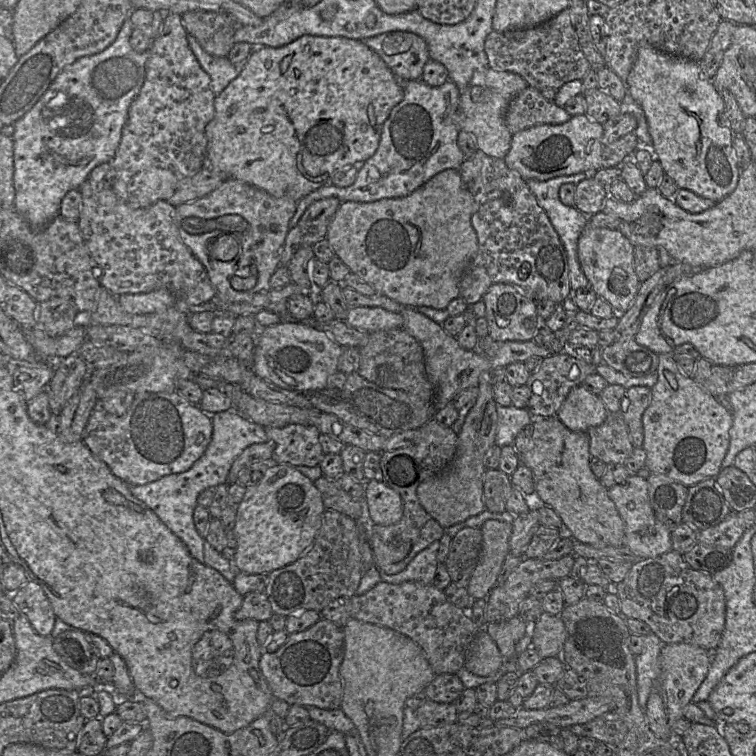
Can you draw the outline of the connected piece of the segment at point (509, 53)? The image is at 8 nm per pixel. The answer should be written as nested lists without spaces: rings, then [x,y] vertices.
[[[567,7],[553,18],[527,29],[492,31],[486,37],[484,50],[493,70],[508,71],[520,75],[538,90],[558,90],[565,83],[582,80],[591,69],[579,46]]]

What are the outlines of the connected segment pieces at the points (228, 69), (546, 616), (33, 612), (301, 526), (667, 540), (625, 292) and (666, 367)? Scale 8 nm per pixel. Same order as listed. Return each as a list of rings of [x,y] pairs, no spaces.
[[[187,33],[187,43],[202,69],[210,77],[210,88],[219,95],[240,73],[244,63],[232,63],[227,57],[207,53],[192,35]]]
[[[543,612],[540,619],[532,626],[533,647],[544,659],[559,657],[566,640],[566,628],[560,616]]]
[[[28,581],[11,597],[20,614],[27,617],[35,632],[41,636],[50,636],[56,615],[42,587],[34,581]]]
[[[291,465],[272,466],[263,473],[259,483],[247,485],[236,511],[233,533],[237,542],[233,564],[245,574],[270,574],[299,559],[313,544],[322,526],[325,512],[319,490],[313,482]]]
[[[631,475],[623,483],[609,488],[608,492],[624,523],[624,546],[641,559],[655,558],[672,550],[671,531],[657,519],[651,507],[647,479]]]
[[[588,222],[579,237],[577,253],[589,287],[598,298],[607,301],[617,314],[626,312],[641,284],[634,270],[634,246],[630,241],[619,230],[596,227]]]
[[[671,353],[659,354],[658,381],[651,388],[651,401],[643,413],[643,448],[646,451],[645,466],[651,473],[664,474],[676,482],[691,487],[705,479],[716,478],[730,444],[733,416],[712,394],[693,378],[685,376]]]

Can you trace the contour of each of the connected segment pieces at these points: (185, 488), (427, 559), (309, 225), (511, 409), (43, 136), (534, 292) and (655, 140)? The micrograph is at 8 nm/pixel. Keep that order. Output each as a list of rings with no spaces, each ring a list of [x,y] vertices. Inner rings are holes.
[[[233,408],[217,412],[204,412],[212,422],[212,436],[202,456],[185,472],[169,474],[144,484],[131,485],[134,497],[150,508],[158,518],[186,545],[190,554],[204,563],[204,538],[198,534],[193,522],[193,513],[199,494],[227,483],[230,468],[235,459],[252,444],[267,442],[265,428],[241,416]]]
[[[434,541],[427,548],[419,552],[407,567],[397,574],[386,574],[378,569],[382,581],[391,584],[403,582],[420,582],[424,585],[433,585],[437,568],[437,553],[440,541]]]
[[[335,197],[313,202],[303,213],[295,227],[289,229],[281,252],[281,266],[287,267],[293,255],[301,248],[312,247],[326,239],[328,225],[341,201]]]
[[[497,404],[496,410],[498,423],[495,444],[501,448],[511,446],[519,432],[531,423],[532,414],[528,409],[519,409],[512,405],[503,407]]]
[[[127,18],[116,39],[105,50],[65,66],[34,106],[9,129],[15,156],[14,208],[34,230],[43,229],[57,217],[67,192],[78,190],[90,172],[99,164],[111,162],[117,151],[129,108],[143,85],[148,58],[148,52],[138,53],[131,47],[132,31]]]
[[[477,150],[462,162],[459,173],[474,198],[472,226],[478,239],[478,252],[461,278],[459,297],[467,305],[473,305],[482,300],[491,285],[504,283],[512,285],[534,302],[541,300],[550,300],[556,304],[570,302],[573,290],[570,285],[567,252],[547,214],[529,189],[527,181],[517,172],[511,171],[504,159],[488,156],[481,150]],[[523,266],[528,266],[530,270],[525,279],[520,278],[519,273]]]
[[[651,46],[639,48],[636,60],[625,82],[628,92],[643,109],[652,139],[651,151],[666,175],[679,189],[687,189],[702,198],[720,202],[738,183],[741,169],[733,149],[733,132],[721,122],[724,102],[713,80],[702,75],[698,62],[671,55]]]

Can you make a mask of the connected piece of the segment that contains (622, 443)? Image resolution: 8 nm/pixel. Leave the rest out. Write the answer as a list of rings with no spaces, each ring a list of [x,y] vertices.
[[[623,412],[608,413],[604,422],[586,431],[591,457],[608,464],[624,464],[633,452]]]

